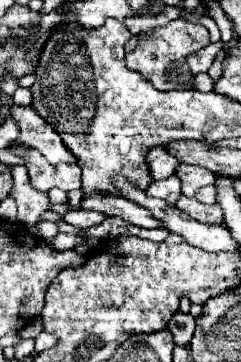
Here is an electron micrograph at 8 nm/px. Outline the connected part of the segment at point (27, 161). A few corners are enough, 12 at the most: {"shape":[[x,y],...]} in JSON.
{"shape":[[37,150],[17,152],[31,184],[49,192],[81,188],[81,168],[51,166]]}

